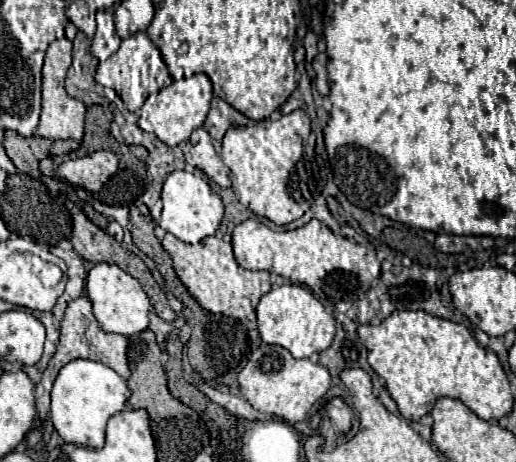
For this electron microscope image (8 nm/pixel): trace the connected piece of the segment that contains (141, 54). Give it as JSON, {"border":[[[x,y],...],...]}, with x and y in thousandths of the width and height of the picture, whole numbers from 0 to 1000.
{"border":[[[269,67],[246,84],[234,89],[234,102],[227,115],[219,115],[207,132],[192,136],[184,175],[203,188],[219,188],[227,206],[238,214],[246,240],[266,240],[277,232],[289,201],[306,201],[316,188],[328,186],[335,171],[318,139],[312,115],[281,67]]]}

